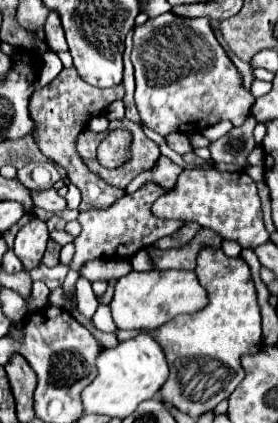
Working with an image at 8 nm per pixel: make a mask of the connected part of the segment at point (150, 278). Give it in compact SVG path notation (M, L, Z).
M149 270L135 272L119 278L115 284L111 312L119 330L139 330L139 328L159 328L173 320L177 314L191 314L207 304L207 292L201 288L195 272L187 270Z

